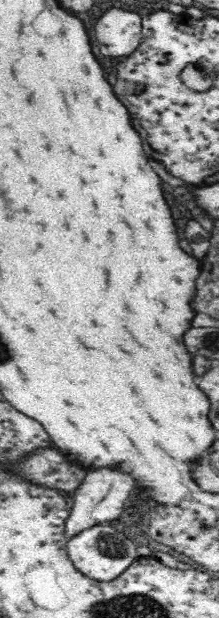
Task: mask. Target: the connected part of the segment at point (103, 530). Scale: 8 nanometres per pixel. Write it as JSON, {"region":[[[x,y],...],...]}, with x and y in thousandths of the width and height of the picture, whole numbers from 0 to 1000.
{"region":[[[461,848],[374,858],[306,875],[306,895],[352,922],[416,937],[498,942],[534,935],[616,905],[648,896],[616,875],[584,872],[562,861],[525,858],[511,848]]]}

